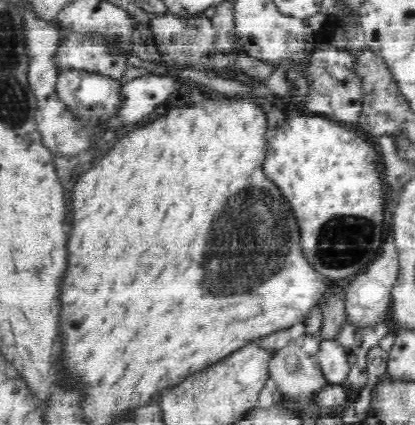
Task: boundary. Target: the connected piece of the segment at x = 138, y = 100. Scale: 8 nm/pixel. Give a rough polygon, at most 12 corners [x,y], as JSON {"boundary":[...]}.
{"boundary":[[152,73],[124,85],[111,128],[143,120],[182,83]]}

